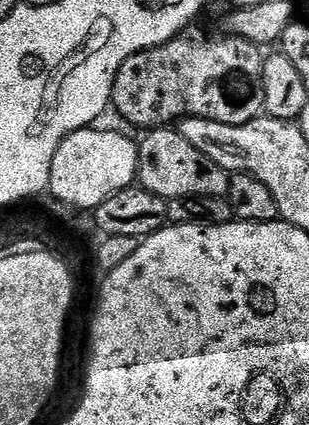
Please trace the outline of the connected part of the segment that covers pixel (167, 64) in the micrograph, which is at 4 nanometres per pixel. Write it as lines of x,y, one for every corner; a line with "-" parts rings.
188,27
185,34
174,36
161,46
133,54
133,58
129,58
125,66
117,70
117,78
113,82
111,108
119,111
121,119
128,120
135,128
150,130
175,126
180,120
189,118
201,118
222,124
244,124
264,115
264,49
240,36
210,36
209,33
195,27

